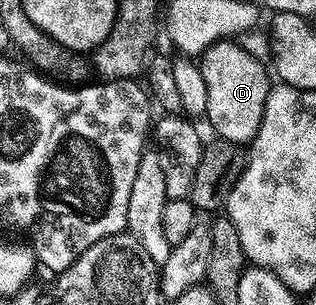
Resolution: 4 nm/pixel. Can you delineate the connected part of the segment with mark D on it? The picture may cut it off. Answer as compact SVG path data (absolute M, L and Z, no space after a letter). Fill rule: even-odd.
M231 38L220 39L203 51L198 62L202 81L206 81L206 122L217 131L215 134L227 143L248 145L262 125L262 113L266 113L270 71L246 48L239 47L238 43Z

